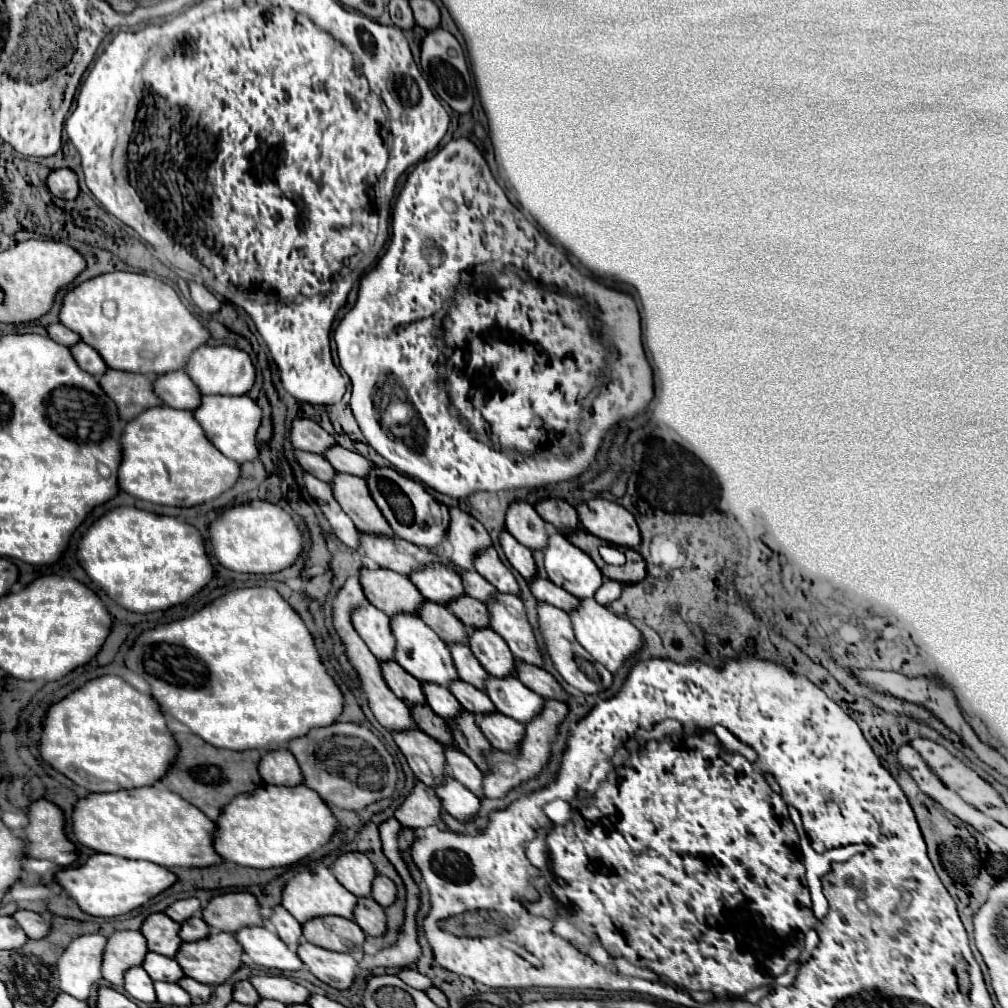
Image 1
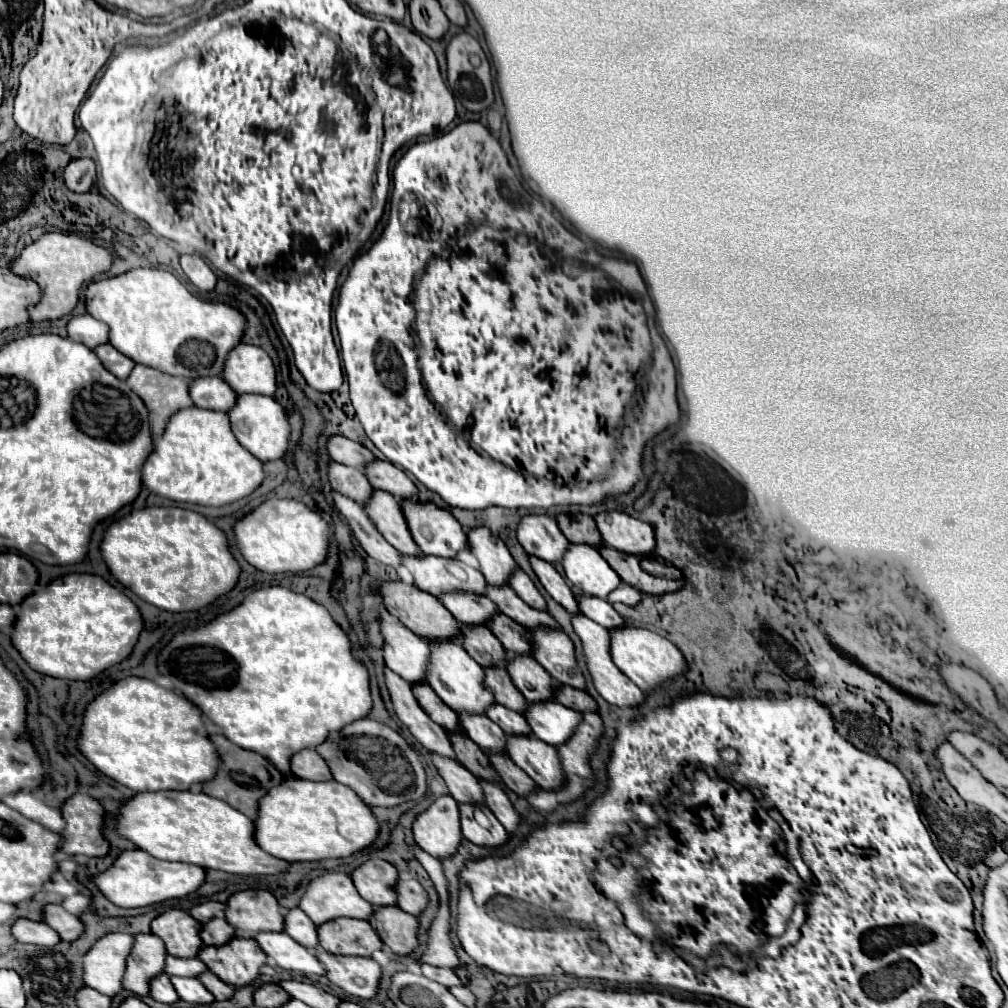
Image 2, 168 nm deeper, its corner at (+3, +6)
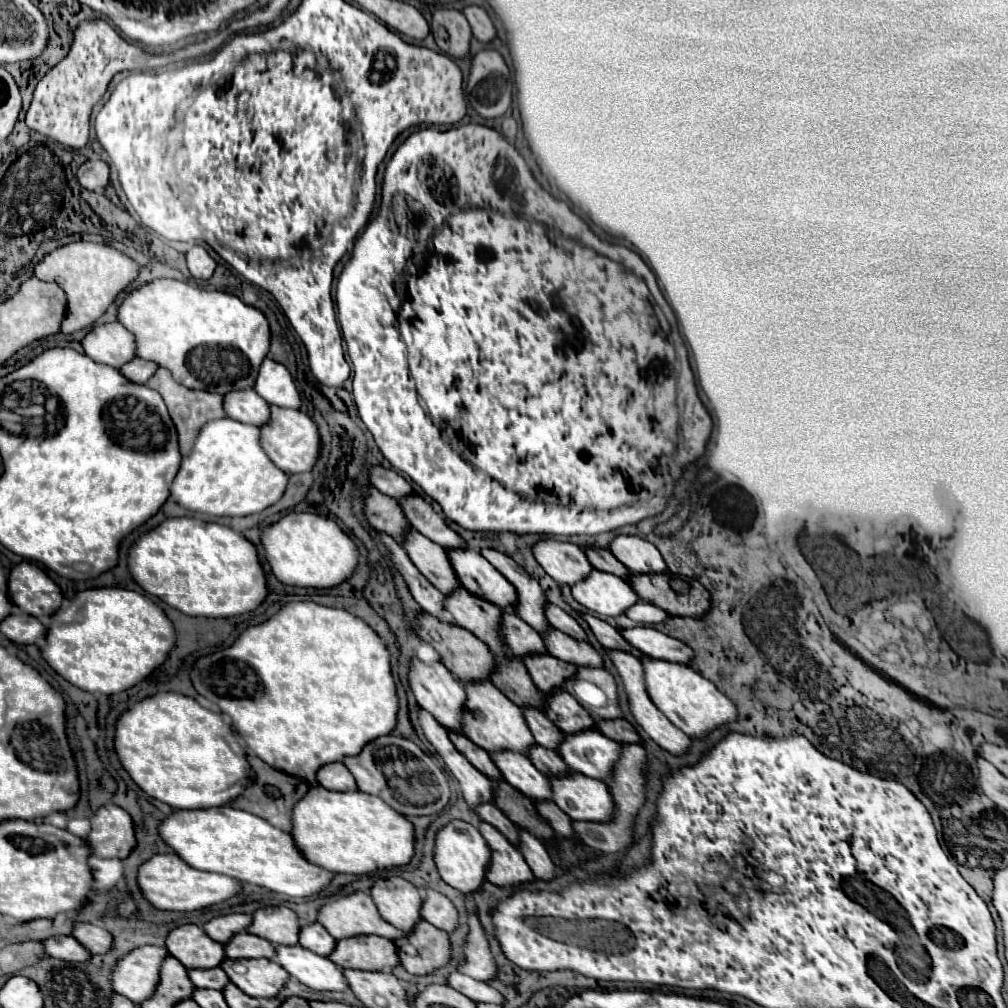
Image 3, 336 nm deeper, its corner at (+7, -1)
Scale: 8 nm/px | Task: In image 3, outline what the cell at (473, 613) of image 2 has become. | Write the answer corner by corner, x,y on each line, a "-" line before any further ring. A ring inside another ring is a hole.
504,614
504,638
508,648
518,656
548,654
544,638
516,614

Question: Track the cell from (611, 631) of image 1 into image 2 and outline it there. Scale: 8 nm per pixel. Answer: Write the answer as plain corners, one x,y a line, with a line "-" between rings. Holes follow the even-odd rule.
622,625
616,629
608,629
610,635
610,655
614,665
630,679
634,681
642,691
654,691
656,685
660,685
662,681
670,679
672,675
678,675
682,671
686,671
686,661
682,657
682,653
664,637
660,637
658,633
644,629
644,627
636,627
636,625

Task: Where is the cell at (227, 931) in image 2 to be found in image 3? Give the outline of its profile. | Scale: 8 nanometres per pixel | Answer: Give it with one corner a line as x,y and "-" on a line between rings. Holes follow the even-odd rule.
240,932
226,944
226,956
230,960
238,960
238,958
268,958
268,960
274,960
274,946
260,936

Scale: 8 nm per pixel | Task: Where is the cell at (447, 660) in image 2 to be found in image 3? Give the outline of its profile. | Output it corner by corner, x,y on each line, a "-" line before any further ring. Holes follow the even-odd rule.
470,682
464,684
468,700
466,700
466,712
464,712
464,730
468,738
484,748
486,752
502,752
502,750
512,750
528,756
530,748
536,746
534,734
530,734
530,728
526,726
526,720
522,718
522,710
510,702
494,684
486,682

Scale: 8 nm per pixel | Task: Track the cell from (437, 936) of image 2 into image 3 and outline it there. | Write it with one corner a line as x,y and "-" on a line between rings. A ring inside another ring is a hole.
470,916
470,934
464,946
464,956
466,956
466,962
458,966
462,974
468,974
484,982
496,978
498,966
490,952
490,942
484,932
484,926
476,916

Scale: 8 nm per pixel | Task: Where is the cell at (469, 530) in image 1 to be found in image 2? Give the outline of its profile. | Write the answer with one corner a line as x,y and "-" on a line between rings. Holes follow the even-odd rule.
488,527
466,529
470,539
470,553
478,559
480,571
490,585
504,585
514,569
518,569
504,541
494,535

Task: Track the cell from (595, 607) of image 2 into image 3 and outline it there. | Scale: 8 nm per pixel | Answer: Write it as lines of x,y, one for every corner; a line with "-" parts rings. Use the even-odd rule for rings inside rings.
636,626
630,630
620,630
620,634
650,658
662,658
666,662
682,662
686,666
690,666
694,660
694,650
690,650
690,646
684,646
682,640
666,636
656,628

